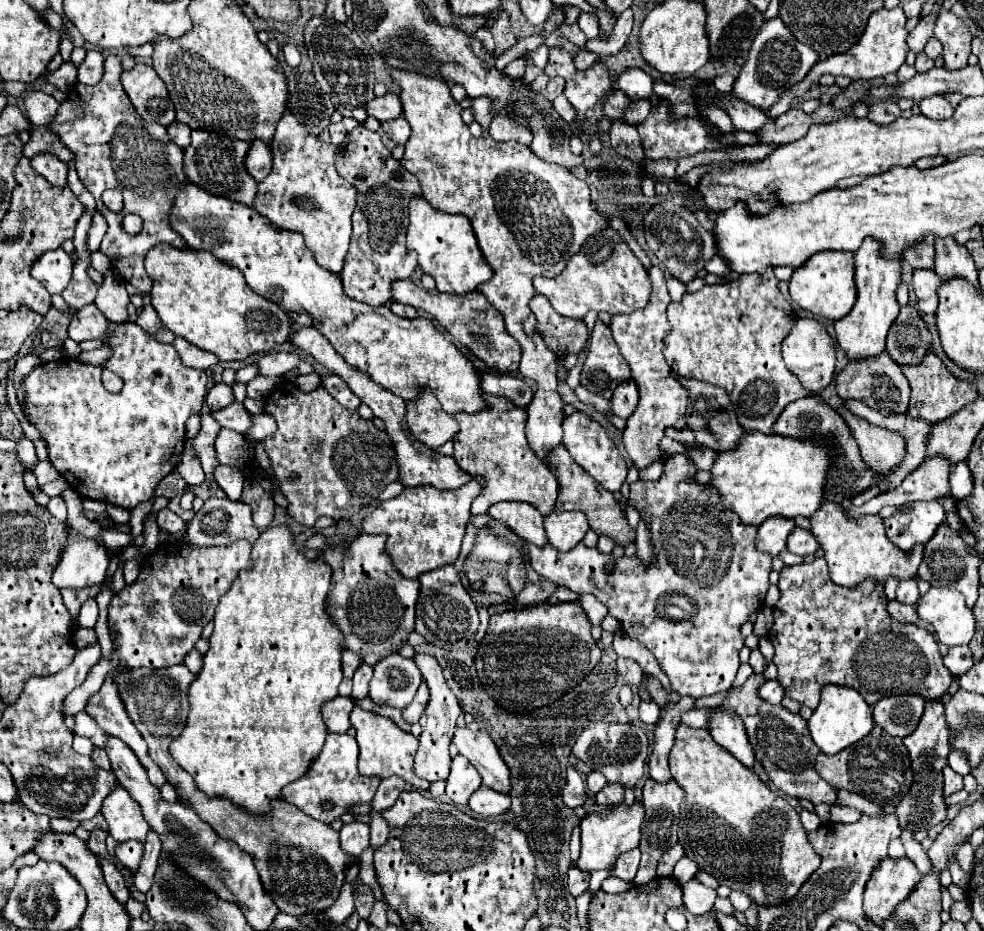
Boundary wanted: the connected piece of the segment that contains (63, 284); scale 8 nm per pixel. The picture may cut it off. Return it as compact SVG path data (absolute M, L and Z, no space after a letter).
M57 249L57 251L43 253L37 259L31 269L31 275L51 295L61 295L67 289L67 285L71 283L71 269L73 269L71 257L63 249Z

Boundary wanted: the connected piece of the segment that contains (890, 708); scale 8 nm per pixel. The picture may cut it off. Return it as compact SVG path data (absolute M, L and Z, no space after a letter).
M921 695L883 697L873 707L875 723L893 737L907 737L917 727L925 709Z

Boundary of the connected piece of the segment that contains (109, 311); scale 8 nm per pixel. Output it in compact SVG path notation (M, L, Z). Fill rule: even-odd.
M109 269L105 273L103 285L99 287L95 297L95 305L113 323L123 323L128 320L129 293L125 289L125 279L115 269Z

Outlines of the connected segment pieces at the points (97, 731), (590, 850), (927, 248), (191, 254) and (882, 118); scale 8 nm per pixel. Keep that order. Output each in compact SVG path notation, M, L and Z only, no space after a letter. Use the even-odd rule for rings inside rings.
M85 711L75 715L75 735L91 739L95 747L105 747L109 739L109 735Z
M623 801L611 805L609 811L589 813L581 819L581 857L577 861L579 869L595 871L595 869L611 869L619 853L629 851L639 845L641 823L645 817L643 801L635 801L633 805L625 805Z
M933 235L923 237L915 245L909 245L903 253L903 259L913 267L913 269L933 269Z
M159 243L149 249L145 269L153 281L151 303L163 325L195 347L215 353L221 361L245 361L287 341L289 315L277 303L251 291L239 269L217 261L211 253Z
M873 103L869 107L869 119L875 123L891 123L901 115L901 109L897 103Z

